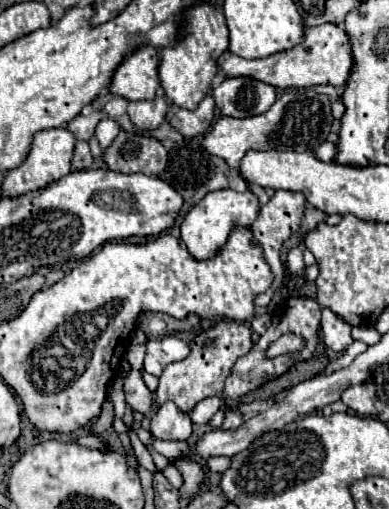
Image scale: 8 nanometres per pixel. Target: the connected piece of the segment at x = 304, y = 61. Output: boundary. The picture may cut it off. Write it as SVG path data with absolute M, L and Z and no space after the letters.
M325 23L319 27L307 27L303 33L303 41L297 43L293 49L273 53L265 59L243 59L233 53L223 53L217 59L219 75L221 77L251 77L257 81L263 81L267 85L273 85L277 89L287 87L311 87L311 85L335 85L343 87L349 71L351 71L351 45L345 29Z

